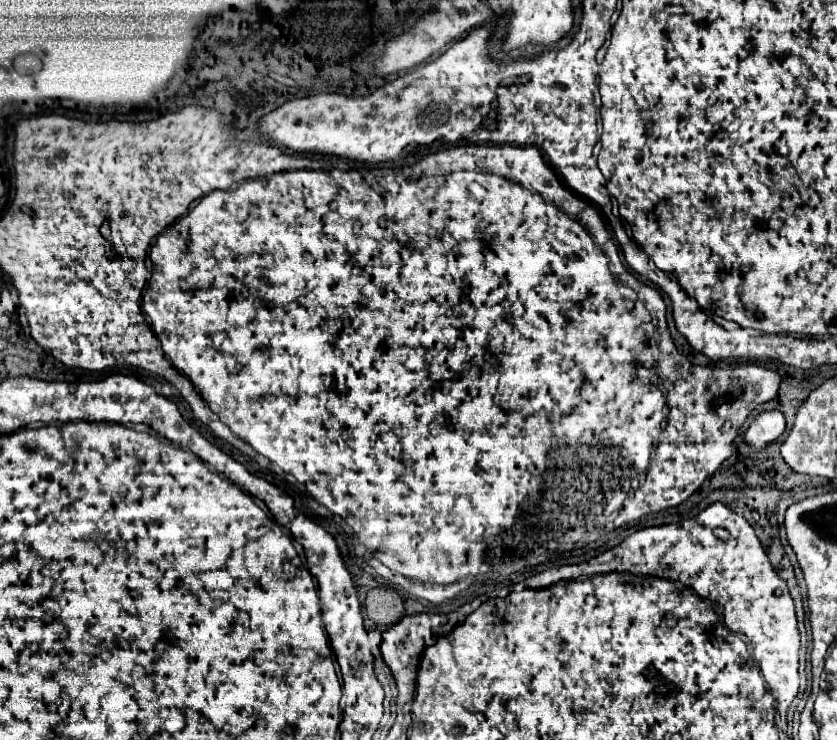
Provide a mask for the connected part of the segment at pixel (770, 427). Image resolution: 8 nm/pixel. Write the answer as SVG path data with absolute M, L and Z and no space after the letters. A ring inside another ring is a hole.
M779 410L763 412L747 428L745 440L749 446L761 450L767 444L771 444L773 440L777 440L783 434L783 430L785 430L785 416Z

